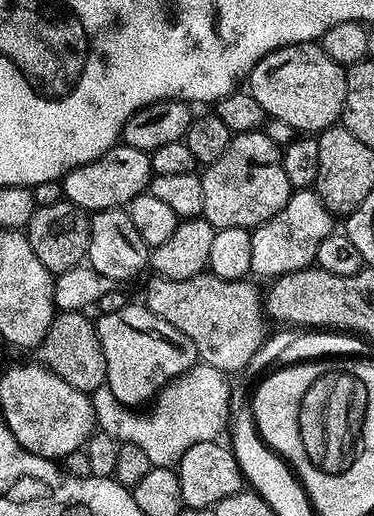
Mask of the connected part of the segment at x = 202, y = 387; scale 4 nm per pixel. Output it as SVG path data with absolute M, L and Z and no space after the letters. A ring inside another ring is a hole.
M199 363L192 367L188 373L179 380L170 382L156 398L153 415L131 415L128 408L113 395L106 386L97 388L91 395L93 402L93 414L96 426L100 432L110 435L119 443L135 443L147 454L147 459L151 461L154 468L174 468L181 461L183 455L199 442L218 440L222 435L226 423L229 423L231 415L231 400L229 401L228 378L217 368Z

